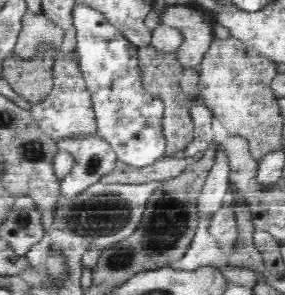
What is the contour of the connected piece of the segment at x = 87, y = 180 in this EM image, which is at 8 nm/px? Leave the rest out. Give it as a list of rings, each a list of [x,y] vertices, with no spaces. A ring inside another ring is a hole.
[[[99,135],[63,140],[57,142],[57,145],[69,150],[74,155],[75,163],[72,172],[61,178],[55,211],[59,211],[62,203],[69,203],[103,176],[110,174],[118,161],[112,147]]]

